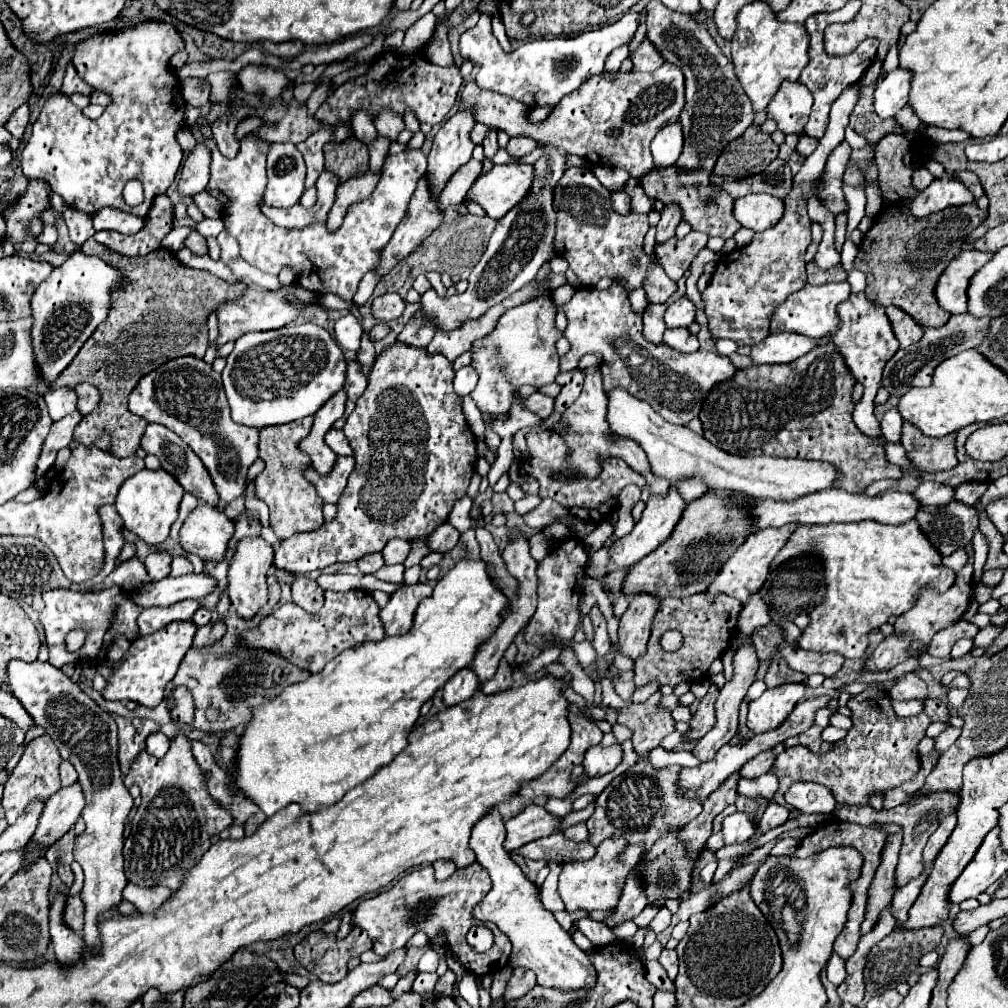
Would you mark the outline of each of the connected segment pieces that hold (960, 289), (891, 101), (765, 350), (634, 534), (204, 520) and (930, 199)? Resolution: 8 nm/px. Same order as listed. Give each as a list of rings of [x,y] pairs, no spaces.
[[[970,249],[952,259],[952,263],[944,269],[944,275],[940,275],[940,281],[936,283],[936,301],[944,311],[948,311],[950,315],[960,315],[966,311],[968,283],[972,275],[990,261],[990,257],[992,253]]]
[[[894,69],[886,79],[876,85],[874,91],[874,113],[890,119],[908,103],[910,73],[904,69]]]
[[[778,333],[768,335],[762,343],[754,345],[750,351],[754,365],[782,365],[792,363],[806,355],[814,347],[814,339],[798,333]]]
[[[670,487],[668,497],[650,497],[650,501],[646,503],[646,509],[642,513],[642,519],[634,525],[634,529],[624,535],[622,539],[618,539],[612,547],[610,547],[610,563],[608,563],[608,573],[618,571],[618,569],[628,569],[632,565],[636,565],[640,559],[644,559],[646,555],[650,555],[658,545],[662,545],[668,535],[672,533],[672,529],[676,527],[682,511],[684,511],[684,499],[676,493],[674,487]]]
[[[200,503],[180,527],[178,543],[184,551],[190,551],[202,559],[220,561],[232,533],[234,523],[220,509]]]
[[[946,177],[946,179],[934,179],[926,191],[918,193],[908,203],[908,209],[916,219],[922,219],[946,207],[958,207],[972,201],[974,195],[960,181]]]

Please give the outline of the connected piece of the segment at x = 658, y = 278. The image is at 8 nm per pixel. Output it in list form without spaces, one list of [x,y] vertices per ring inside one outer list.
[[[656,255],[652,259],[652,267],[648,269],[648,275],[644,277],[644,291],[646,291],[648,303],[666,303],[672,291],[676,291],[676,281],[672,281],[664,273]]]

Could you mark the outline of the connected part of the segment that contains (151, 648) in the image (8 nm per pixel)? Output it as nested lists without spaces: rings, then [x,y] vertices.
[[[176,621],[152,635],[134,639],[124,657],[112,665],[112,675],[106,679],[106,687],[100,691],[100,695],[106,701],[134,701],[144,707],[160,705],[162,699],[166,697],[166,685],[170,685],[180,667],[180,661],[192,647],[194,633],[196,633],[194,623]]]

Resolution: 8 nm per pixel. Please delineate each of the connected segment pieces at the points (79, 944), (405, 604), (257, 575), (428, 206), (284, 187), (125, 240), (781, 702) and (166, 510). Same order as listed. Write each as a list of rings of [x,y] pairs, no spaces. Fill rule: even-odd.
[[[62,895],[54,897],[52,909],[50,909],[50,935],[56,949],[56,959],[62,965],[74,965],[84,953],[84,939],[78,933],[74,933],[70,927],[66,927],[66,923],[62,921],[64,903],[66,899]]]
[[[428,583],[402,585],[402,589],[398,589],[390,597],[388,605],[380,611],[380,621],[384,625],[386,637],[408,633],[420,599],[426,599],[428,595],[432,595],[432,587]]]
[[[244,537],[236,545],[236,553],[230,561],[228,569],[228,595],[232,601],[232,607],[244,617],[254,617],[268,601],[266,591],[266,571],[272,567],[272,545],[268,545],[262,537]]]
[[[426,177],[418,181],[418,187],[408,203],[408,211],[400,225],[396,227],[388,247],[380,253],[380,263],[376,265],[374,273],[384,277],[388,275],[406,255],[416,251],[420,243],[442,223],[444,213],[436,207],[436,199],[432,199],[430,187]]]
[[[276,143],[268,149],[266,159],[268,185],[264,191],[264,205],[268,207],[292,207],[304,193],[306,167],[300,151],[292,143]]]
[[[168,195],[154,199],[146,227],[136,235],[120,235],[118,231],[102,231],[102,245],[120,255],[146,255],[162,247],[162,239],[172,231],[174,207]]]
[[[788,683],[776,689],[766,689],[762,697],[750,703],[746,719],[748,729],[758,735],[780,727],[780,723],[784,723],[784,719],[792,713],[796,703],[804,697],[804,689],[804,683]]]
[[[144,469],[140,473],[132,475],[120,487],[114,505],[128,531],[138,535],[148,545],[160,545],[168,537],[172,523],[178,519],[178,505],[182,501],[182,493],[184,493],[184,489],[180,487],[180,483],[176,483],[176,479],[170,473],[166,473],[164,469],[160,469],[160,471]]]

